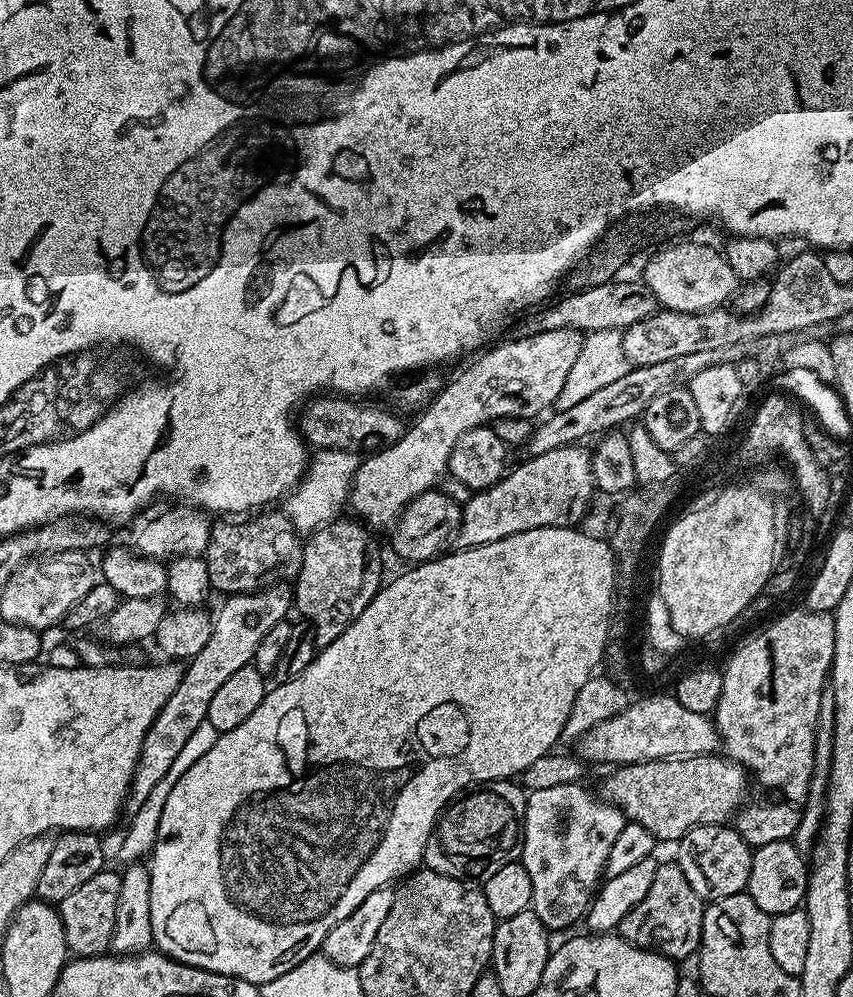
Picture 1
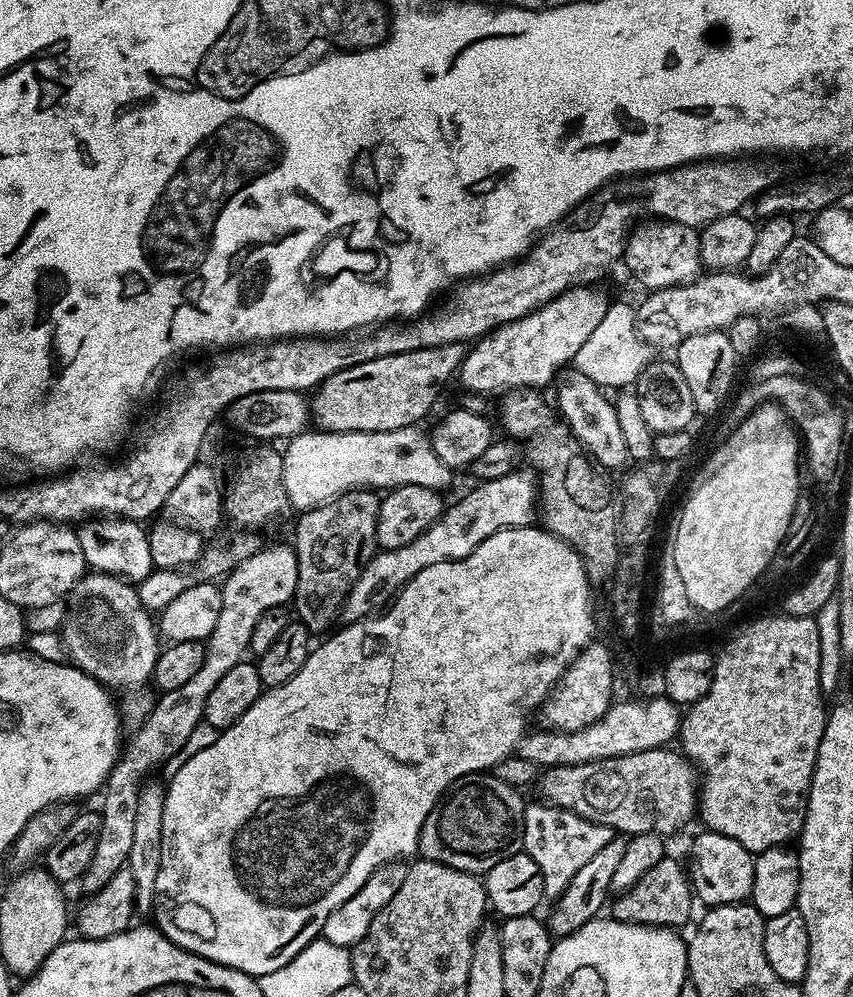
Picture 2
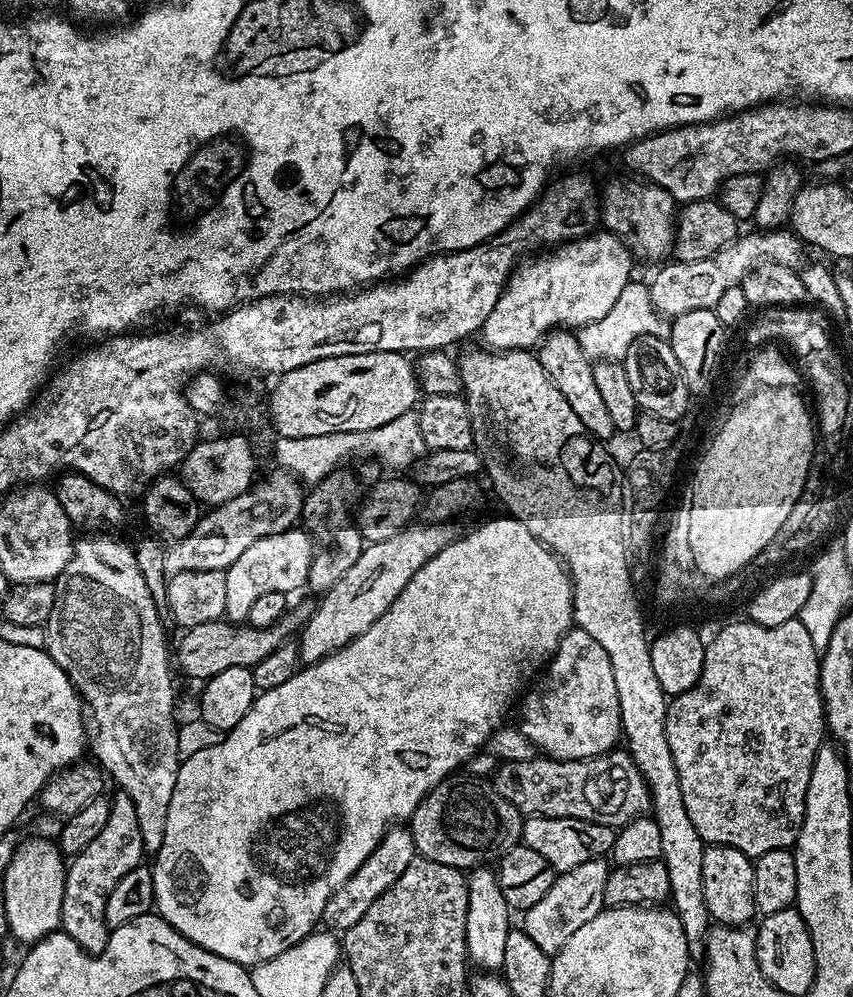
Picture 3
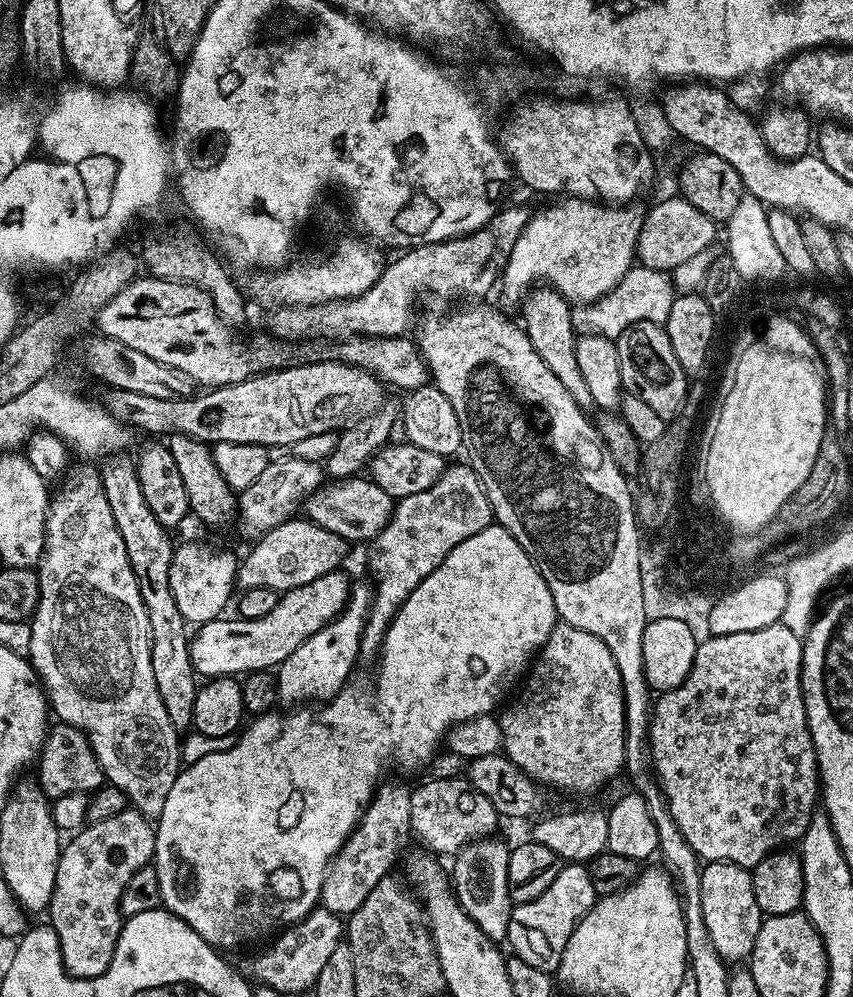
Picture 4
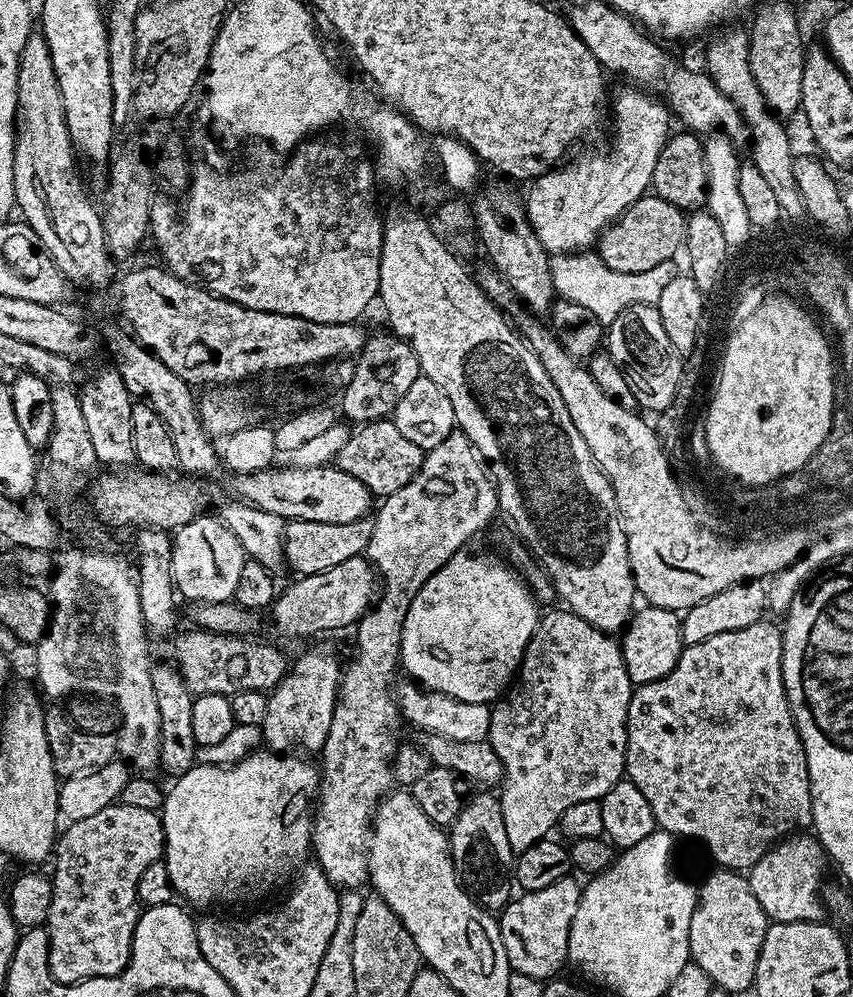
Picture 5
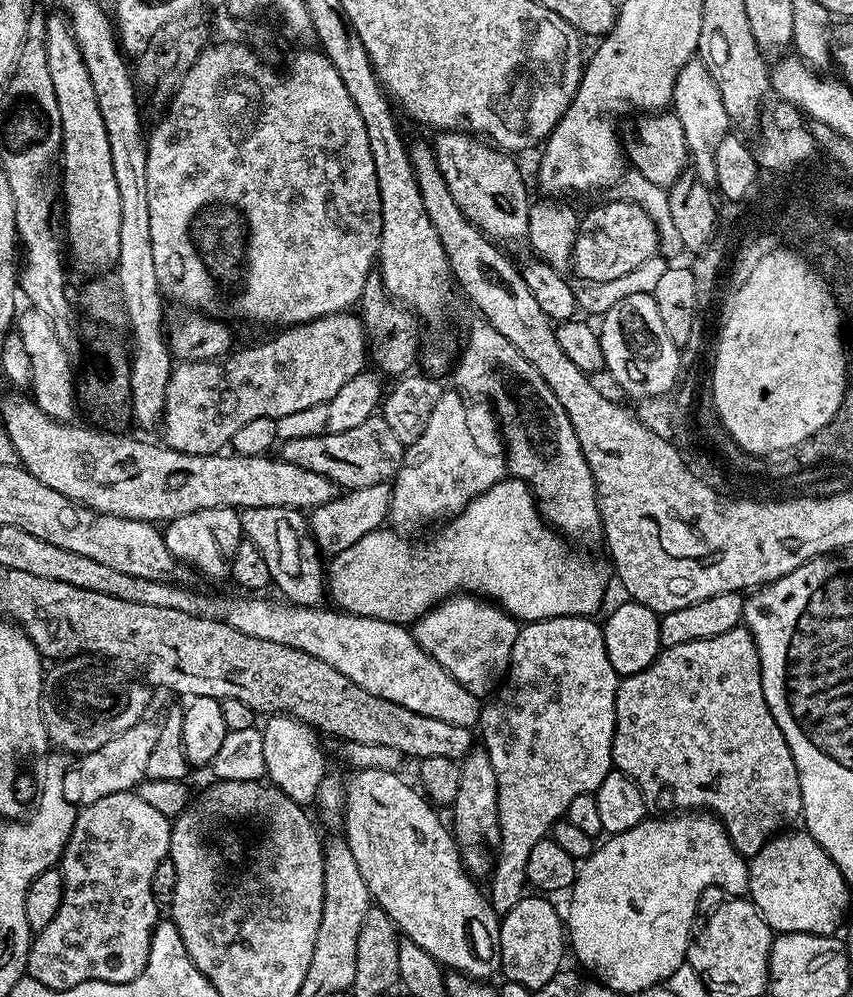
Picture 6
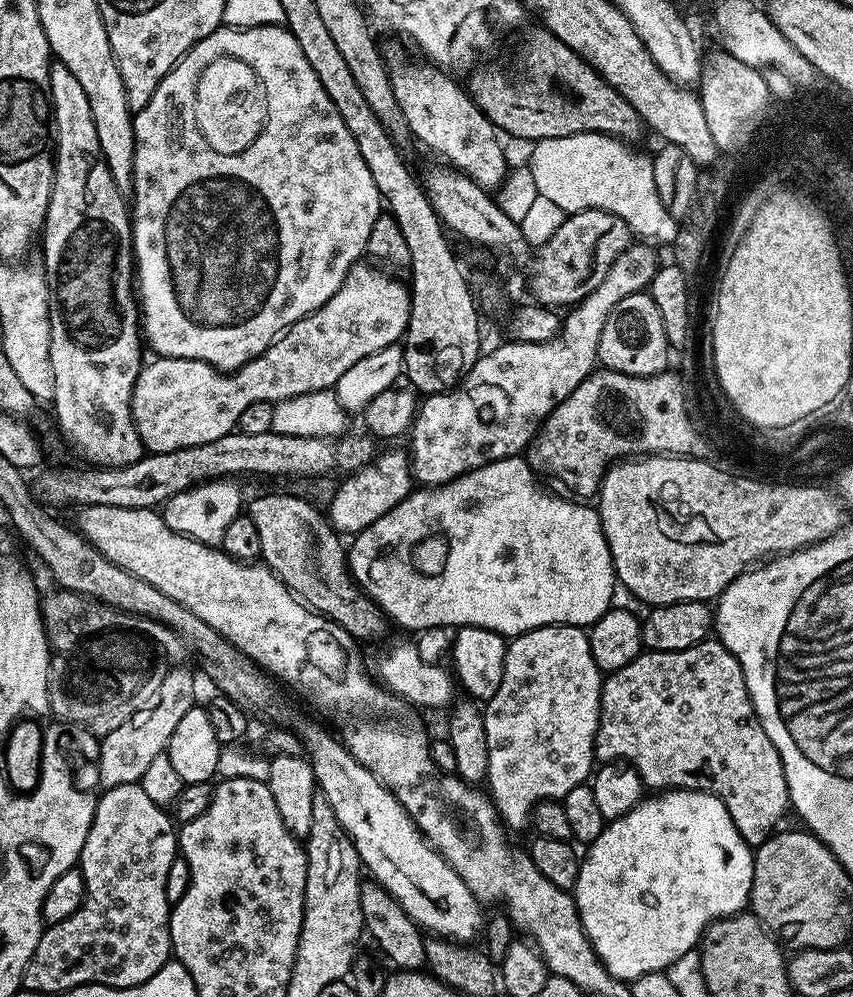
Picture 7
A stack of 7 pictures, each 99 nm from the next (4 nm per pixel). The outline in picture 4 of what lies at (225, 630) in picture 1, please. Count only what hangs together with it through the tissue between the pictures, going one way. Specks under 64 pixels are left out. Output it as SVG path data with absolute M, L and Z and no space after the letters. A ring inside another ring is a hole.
M307 518L282 522L257 540L260 541L249 550L248 557L239 561L236 583L241 589L266 586L278 594L306 586L306 582L314 582L314 578L322 578L322 574L337 571L350 548L349 541ZM131 806L114 814L114 818L102 818L102 822L91 822L87 827L82 829L69 844L67 841L61 847L54 894L46 909L47 919L58 934L58 946L62 950L65 970L74 978L83 980L102 974L110 966L120 937L122 890L126 882L134 878L138 869L149 864L156 855L156 829L153 821Z

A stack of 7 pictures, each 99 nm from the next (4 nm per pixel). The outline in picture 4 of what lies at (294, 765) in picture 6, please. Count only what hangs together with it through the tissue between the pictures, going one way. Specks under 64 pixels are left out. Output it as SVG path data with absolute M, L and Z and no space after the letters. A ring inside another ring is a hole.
M351 585L344 609L329 624L322 626L316 634L310 634L290 658L286 658L275 669L276 695L285 705L300 706L305 702L323 702L336 695L353 675L352 667L361 659L360 638L368 608L372 604L373 585ZM349 675L349 676L348 676Z

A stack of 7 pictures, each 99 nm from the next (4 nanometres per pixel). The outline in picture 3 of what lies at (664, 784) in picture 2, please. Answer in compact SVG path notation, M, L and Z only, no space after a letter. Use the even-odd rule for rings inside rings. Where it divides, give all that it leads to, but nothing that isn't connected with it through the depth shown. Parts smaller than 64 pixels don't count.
M613 750L604 756L591 756L589 760L533 758L526 762L503 762L490 783L525 817L578 818L619 830L634 818L652 811L648 784L627 750Z

